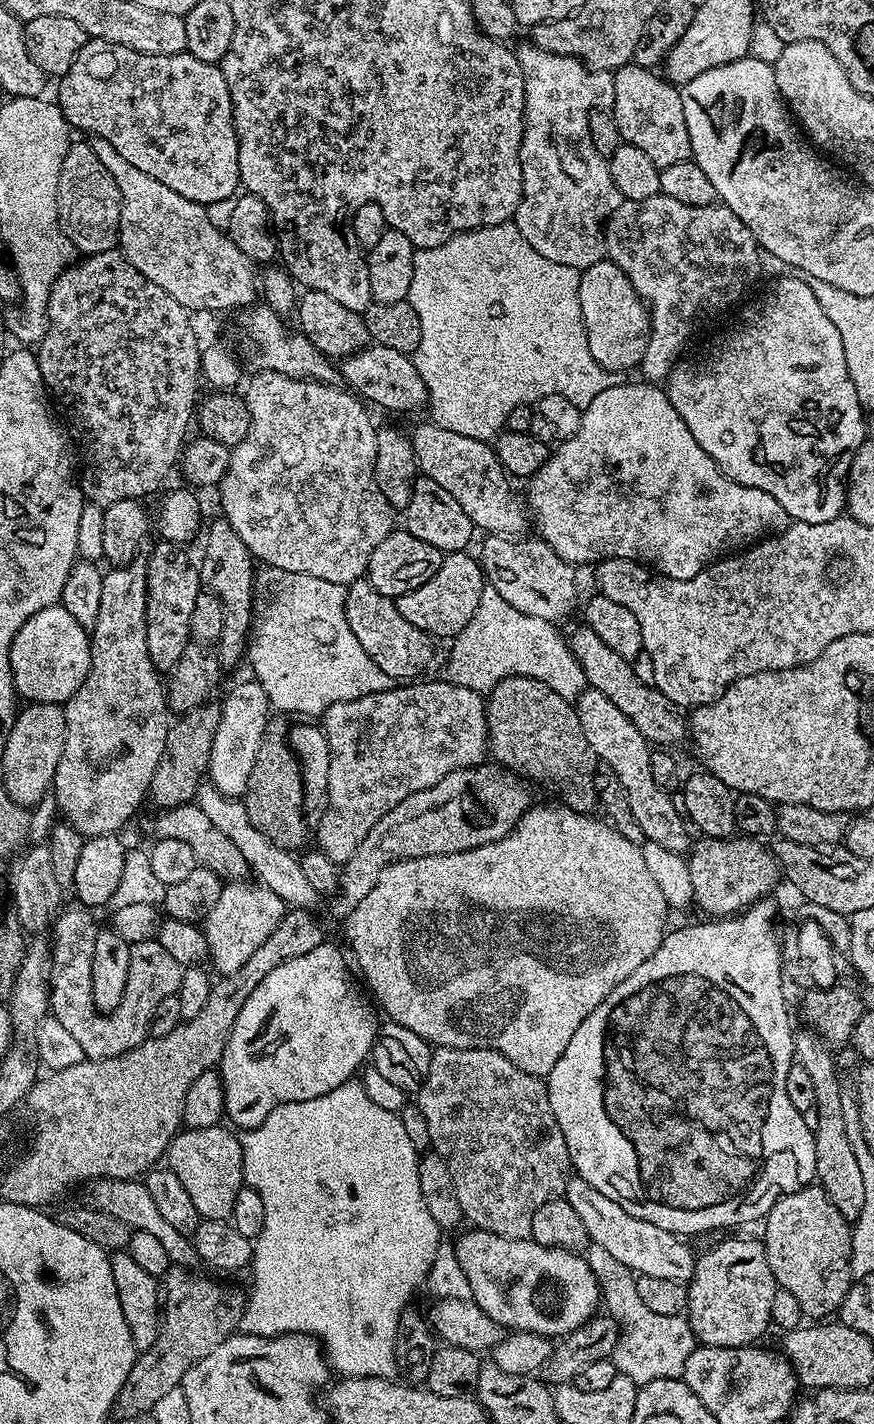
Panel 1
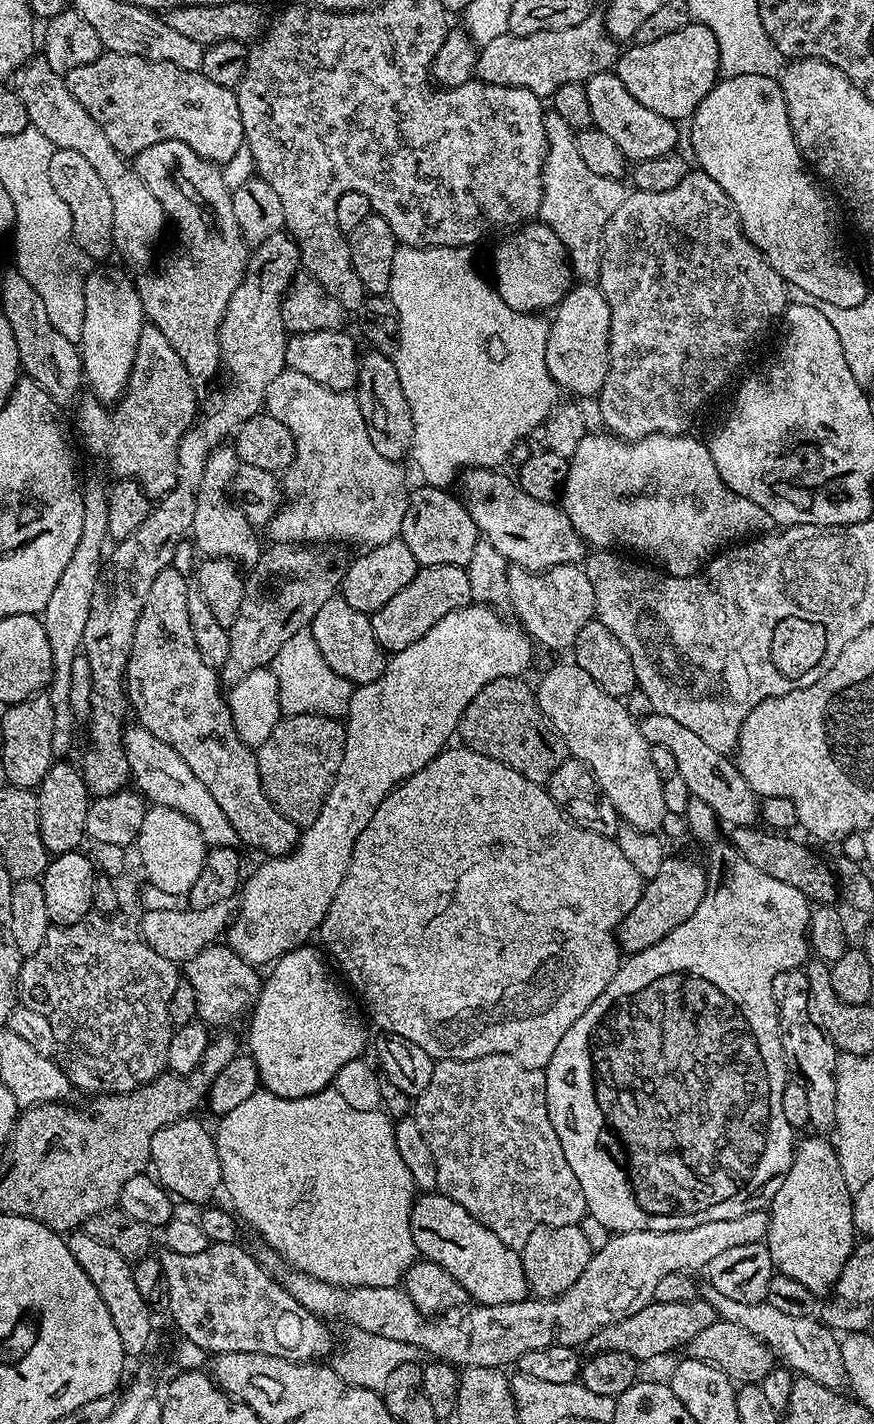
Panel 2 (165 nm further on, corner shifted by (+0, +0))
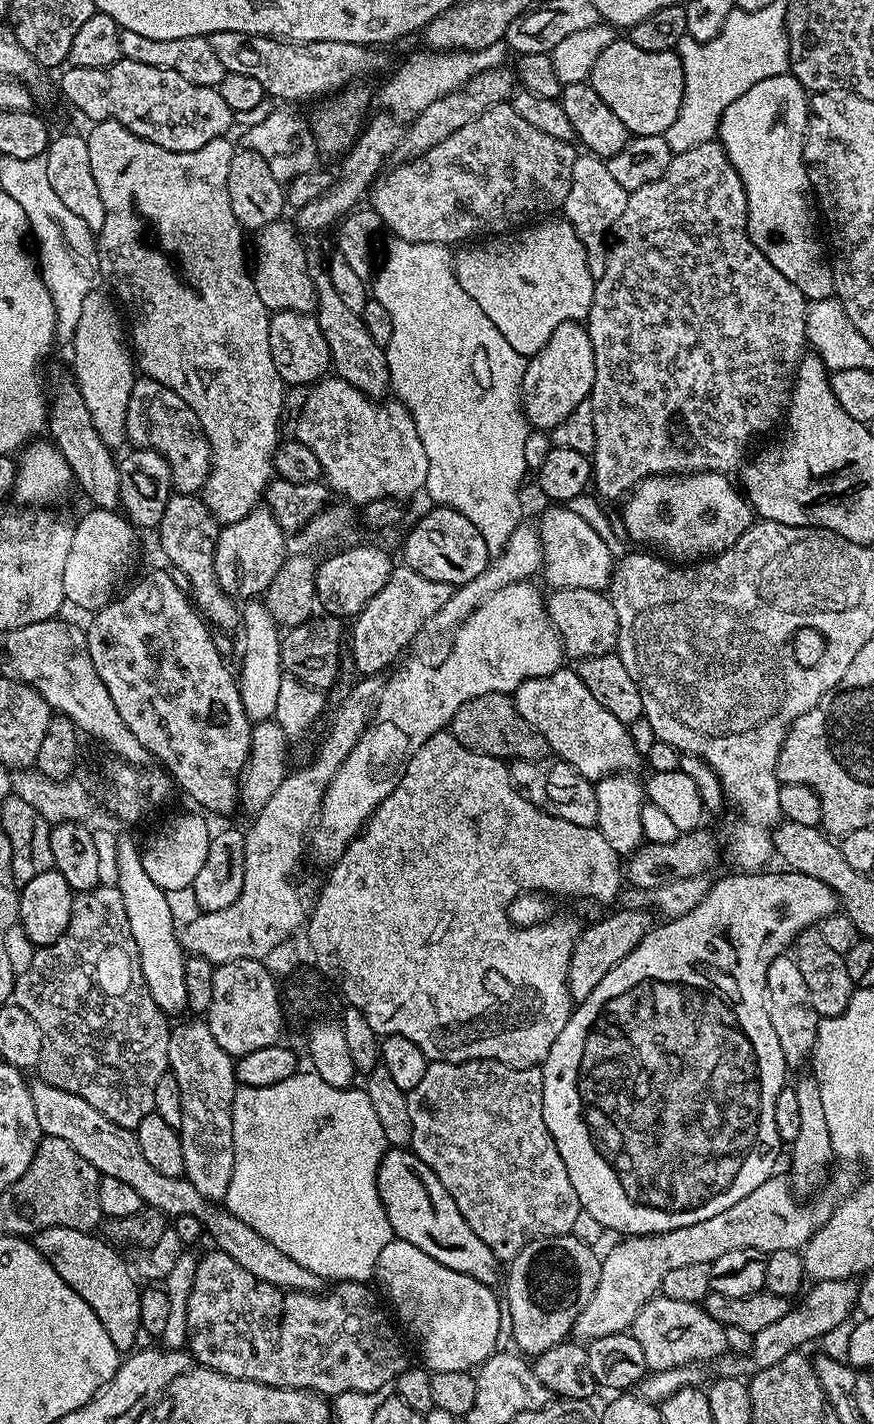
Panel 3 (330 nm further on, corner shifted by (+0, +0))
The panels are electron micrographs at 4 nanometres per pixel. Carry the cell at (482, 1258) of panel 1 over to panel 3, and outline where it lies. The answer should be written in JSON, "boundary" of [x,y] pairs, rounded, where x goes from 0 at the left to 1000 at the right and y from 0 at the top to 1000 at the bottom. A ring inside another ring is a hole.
{"boundary":[[[462,805],[445,805],[435,817],[430,832],[452,870],[478,875],[478,878],[492,881],[497,886],[506,886],[506,889],[553,902],[563,903],[571,896],[573,898],[574,886],[538,864],[538,858],[529,855],[529,850],[524,850],[519,841],[515,841],[515,836],[501,830],[501,824],[478,814],[475,809]]]}

